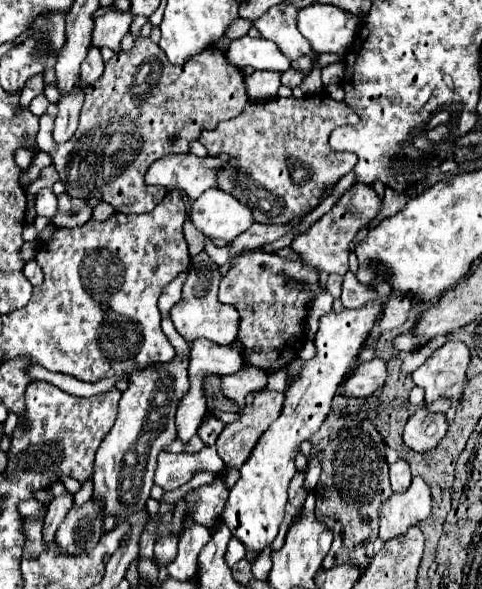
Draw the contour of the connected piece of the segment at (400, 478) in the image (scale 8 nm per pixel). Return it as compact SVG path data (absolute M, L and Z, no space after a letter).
M397 460L395 464L391 464L389 474L391 474L393 492L405 492L409 488L411 472L409 472L409 464L405 460Z

